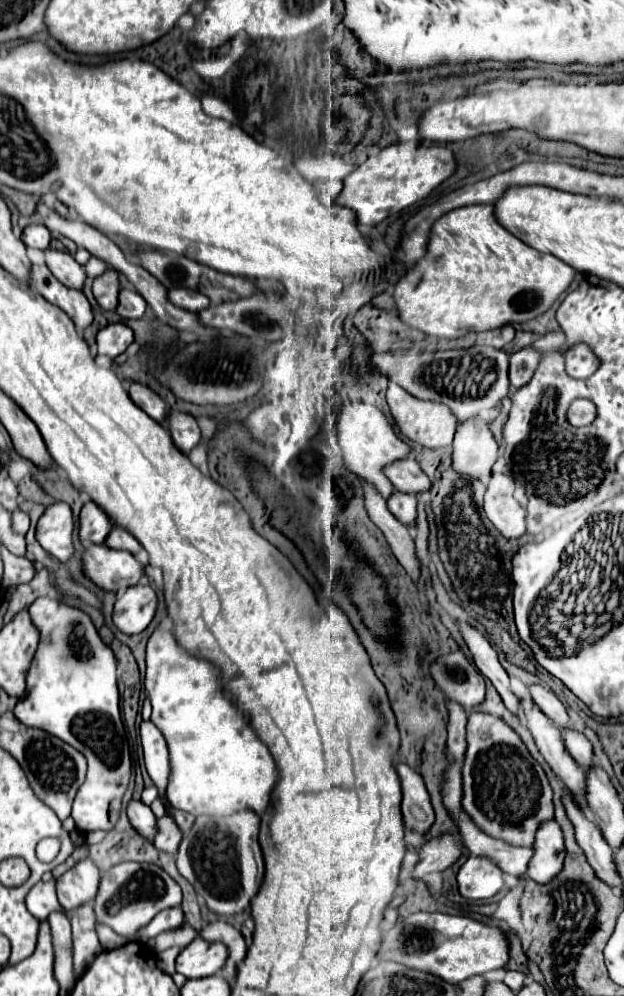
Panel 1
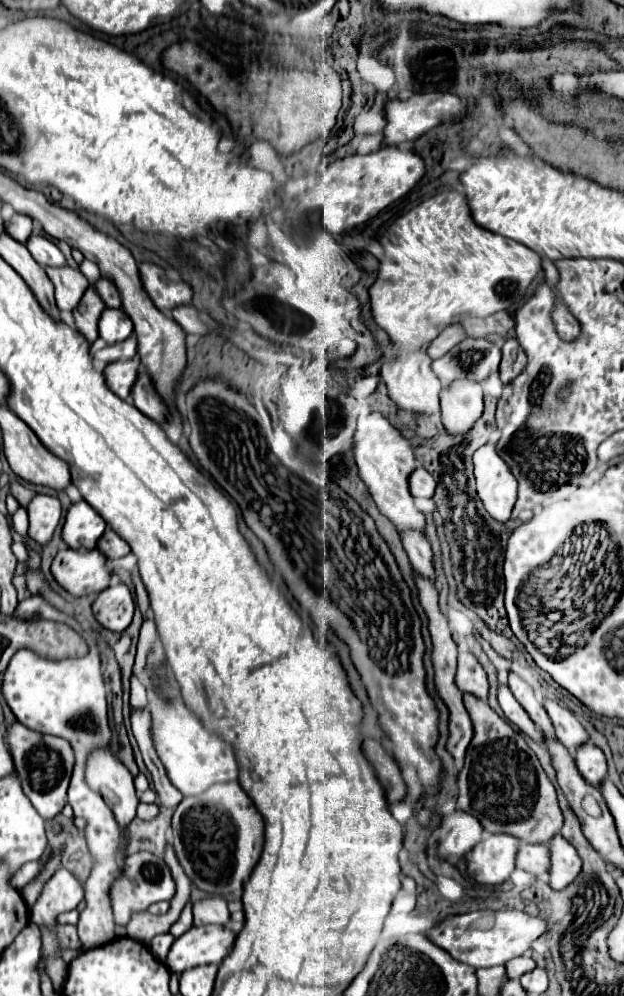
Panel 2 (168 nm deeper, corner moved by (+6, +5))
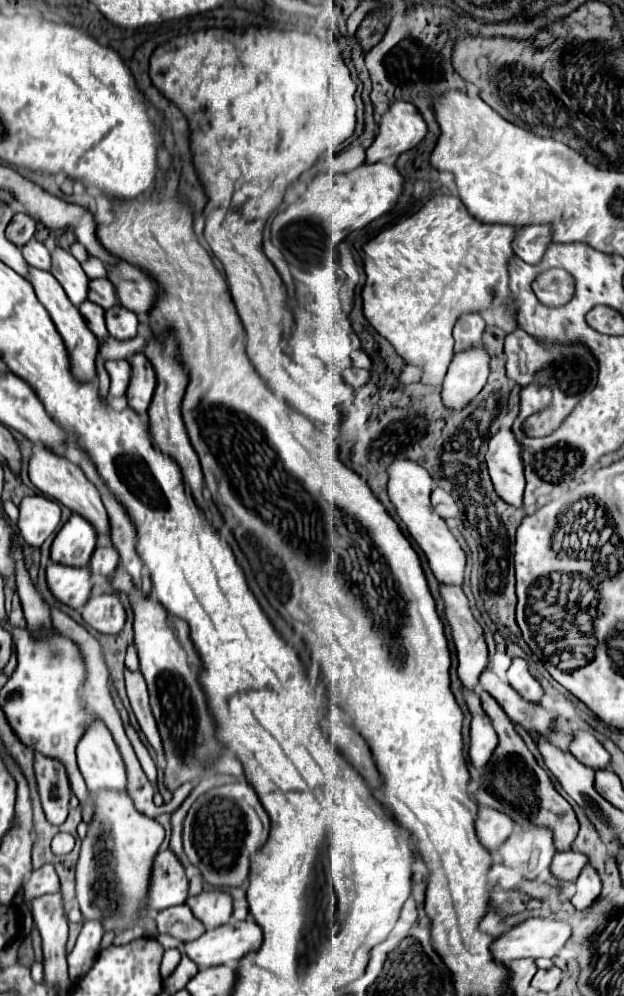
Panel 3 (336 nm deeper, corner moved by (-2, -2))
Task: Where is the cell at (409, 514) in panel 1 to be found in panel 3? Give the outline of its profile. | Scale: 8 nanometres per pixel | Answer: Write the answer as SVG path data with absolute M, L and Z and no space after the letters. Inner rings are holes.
M440 582L438 590L440 590L442 602L444 602L444 616L446 616L448 624L450 624L450 630L452 630L452 642L454 642L456 658L458 658L458 678L462 680L464 686L468 686L468 688L474 690L476 688L476 682L478 682L478 676L480 676L480 670L486 668L486 654L488 654L482 628L472 618L472 612L468 608L468 600L466 600L464 592L458 586Z

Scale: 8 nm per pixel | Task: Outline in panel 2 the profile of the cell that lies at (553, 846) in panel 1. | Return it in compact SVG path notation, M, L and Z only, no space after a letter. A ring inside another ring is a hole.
M556 835L548 843L548 847L552 849L552 857L550 857L552 859L550 887L552 889L564 889L582 871L580 855L578 855L578 851L562 835Z

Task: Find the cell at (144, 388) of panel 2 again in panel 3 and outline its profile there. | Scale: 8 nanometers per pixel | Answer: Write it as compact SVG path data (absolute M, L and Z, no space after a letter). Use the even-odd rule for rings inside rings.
M140 352L130 358L132 362L132 386L128 388L128 406L144 416L150 408L154 388L156 388L156 374L148 358Z

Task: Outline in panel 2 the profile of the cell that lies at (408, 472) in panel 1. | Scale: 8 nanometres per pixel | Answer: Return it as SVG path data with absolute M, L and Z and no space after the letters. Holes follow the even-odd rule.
M418 467L410 475L410 493L414 497L430 499L434 495L434 489L436 489L436 481L434 481L434 477L424 467Z

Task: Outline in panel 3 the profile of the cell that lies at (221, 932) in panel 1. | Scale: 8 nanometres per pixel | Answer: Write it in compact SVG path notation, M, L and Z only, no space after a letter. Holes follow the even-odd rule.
M220 890L200 892L198 896L188 898L186 904L192 908L194 916L206 928L224 926L232 918L232 898L226 892L220 892Z

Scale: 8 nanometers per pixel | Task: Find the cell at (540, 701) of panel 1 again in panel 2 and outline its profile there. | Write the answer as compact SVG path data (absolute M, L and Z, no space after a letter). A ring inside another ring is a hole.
M546 701L544 703L548 715L550 715L550 721L554 725L554 733L556 733L556 739L570 751L574 751L576 747L588 743L588 733L586 729L580 725L580 721L566 709L566 707L560 707L558 703L554 701Z

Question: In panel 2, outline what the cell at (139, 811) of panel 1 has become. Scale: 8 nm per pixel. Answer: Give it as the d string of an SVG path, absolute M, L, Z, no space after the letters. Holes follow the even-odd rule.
M96 747L94 753L88 755L86 783L92 787L92 791L98 791L104 797L118 825L128 827L136 817L138 797L130 771L122 765L112 749Z

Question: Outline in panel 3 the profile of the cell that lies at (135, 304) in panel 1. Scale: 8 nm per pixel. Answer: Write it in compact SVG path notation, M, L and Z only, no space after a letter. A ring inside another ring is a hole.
M98 278L98 280L90 280L90 292L88 292L88 300L102 306L104 310L114 308L120 304L116 290L112 286L112 282L108 278Z

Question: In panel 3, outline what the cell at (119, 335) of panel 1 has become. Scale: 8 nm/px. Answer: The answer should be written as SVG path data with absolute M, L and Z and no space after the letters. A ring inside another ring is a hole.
M114 306L106 312L106 326L112 338L116 340L130 340L136 336L138 318L124 306Z

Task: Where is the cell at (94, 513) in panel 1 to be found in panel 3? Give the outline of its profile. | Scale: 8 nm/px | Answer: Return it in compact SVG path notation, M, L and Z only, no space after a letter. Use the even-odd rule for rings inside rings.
M72 514L52 542L52 562L68 566L86 566L98 542L96 528L80 514Z

